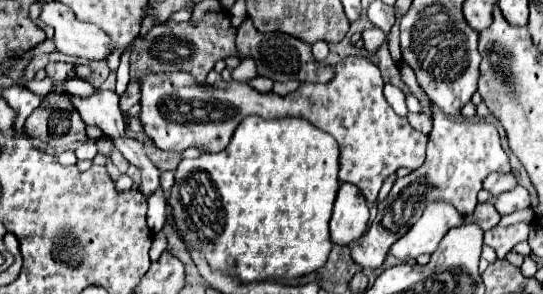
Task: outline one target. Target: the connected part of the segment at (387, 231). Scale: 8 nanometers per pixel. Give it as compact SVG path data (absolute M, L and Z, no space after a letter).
M435 112L433 130L427 144L427 158L423 166L393 184L387 200L377 206L377 216L367 234L351 246L353 262L361 268L381 268L393 242L405 236L407 230L421 218L427 202L445 200L453 204L459 214L473 214L477 204L477 192L483 188L483 180L491 172L509 172L509 158L501 148L497 128L487 122L455 122L443 116L443 112Z

